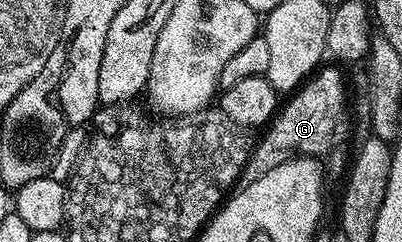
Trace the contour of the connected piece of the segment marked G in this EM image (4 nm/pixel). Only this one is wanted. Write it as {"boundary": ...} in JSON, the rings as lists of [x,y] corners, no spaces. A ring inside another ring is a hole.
{"boundary":[[[319,69],[313,77],[303,82],[297,90],[293,91],[291,98],[294,99],[287,106],[285,103],[281,107],[280,113],[265,131],[267,134],[256,142],[250,151],[250,156],[246,160],[246,165],[242,167],[240,175],[243,183],[256,180],[264,172],[276,168],[290,158],[322,156],[322,153],[329,148],[330,137],[338,126],[338,117],[341,116],[342,105],[346,102],[346,86],[342,83],[340,71],[326,69]]]}

